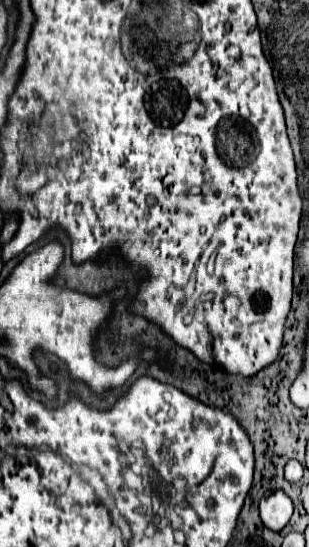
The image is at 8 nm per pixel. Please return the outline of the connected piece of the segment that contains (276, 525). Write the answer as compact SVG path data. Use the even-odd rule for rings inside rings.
M275 489L275 491L269 491L263 495L263 499L259 503L259 511L261 511L263 523L269 529L281 531L293 515L293 501L285 491Z

